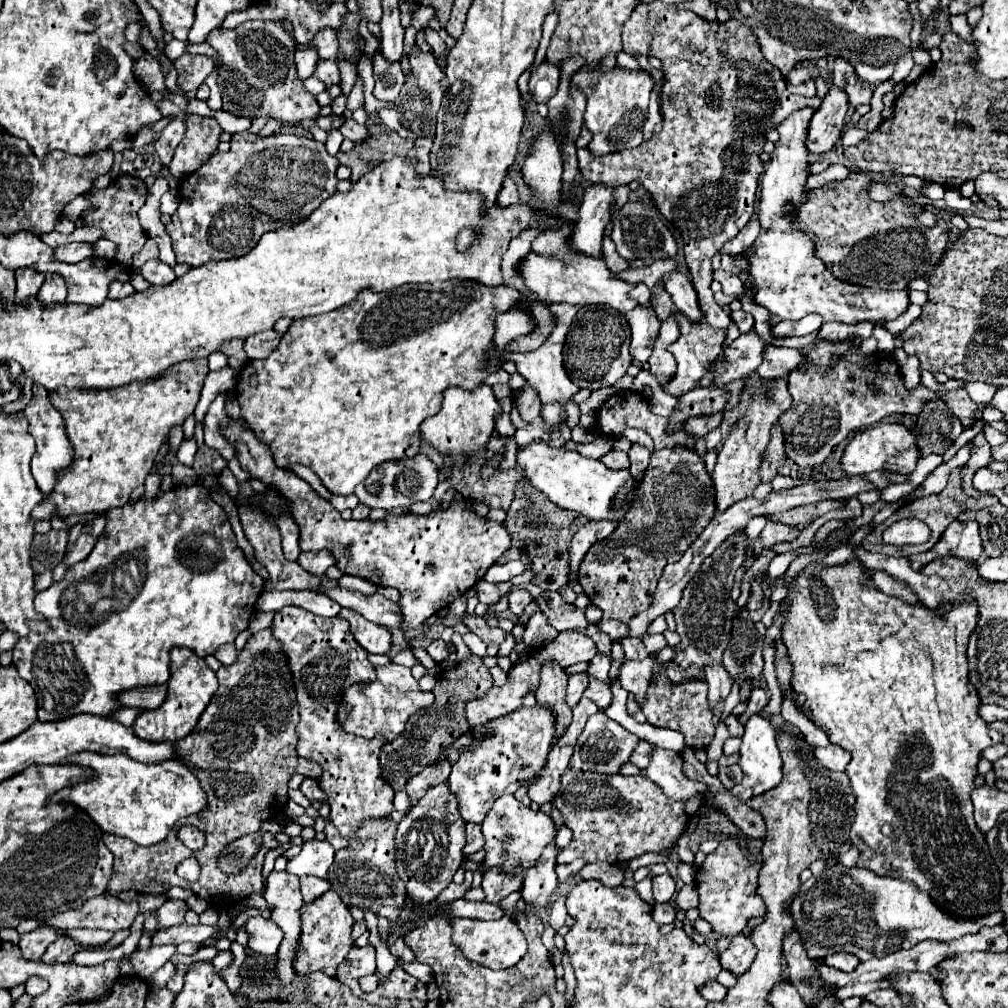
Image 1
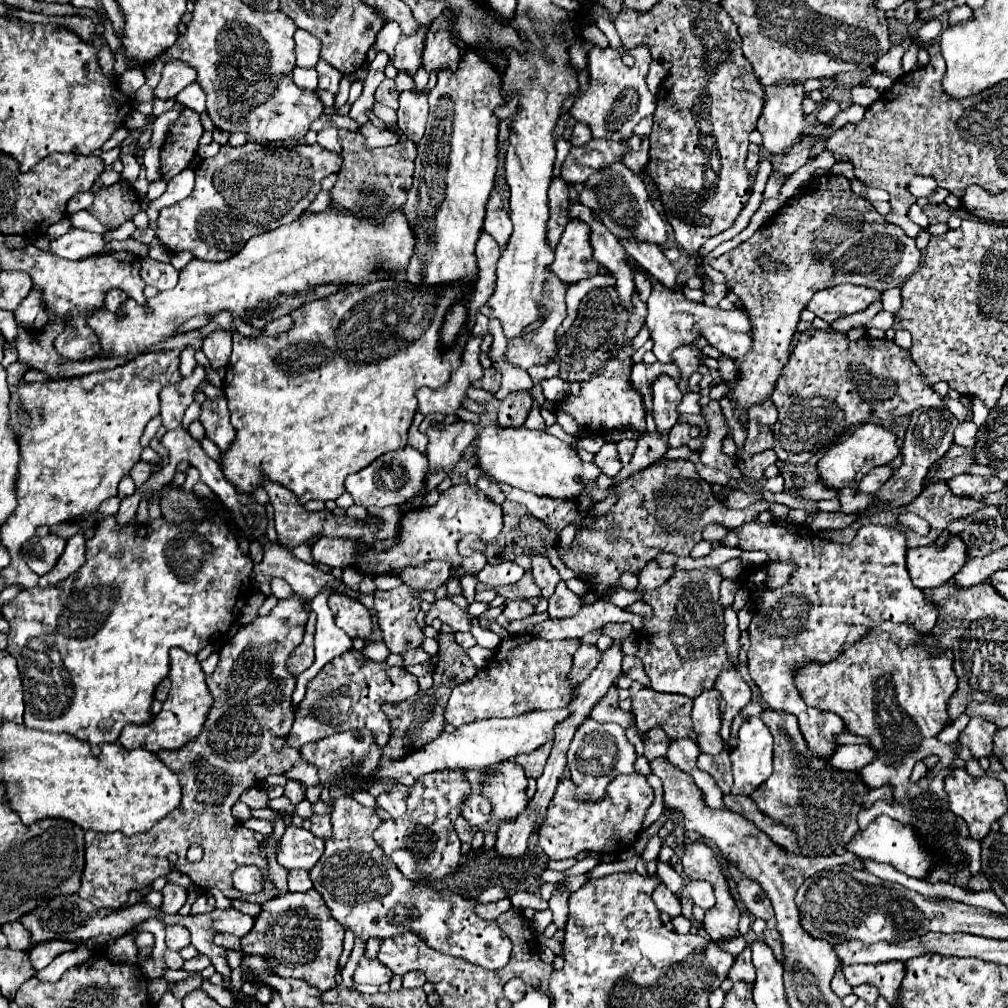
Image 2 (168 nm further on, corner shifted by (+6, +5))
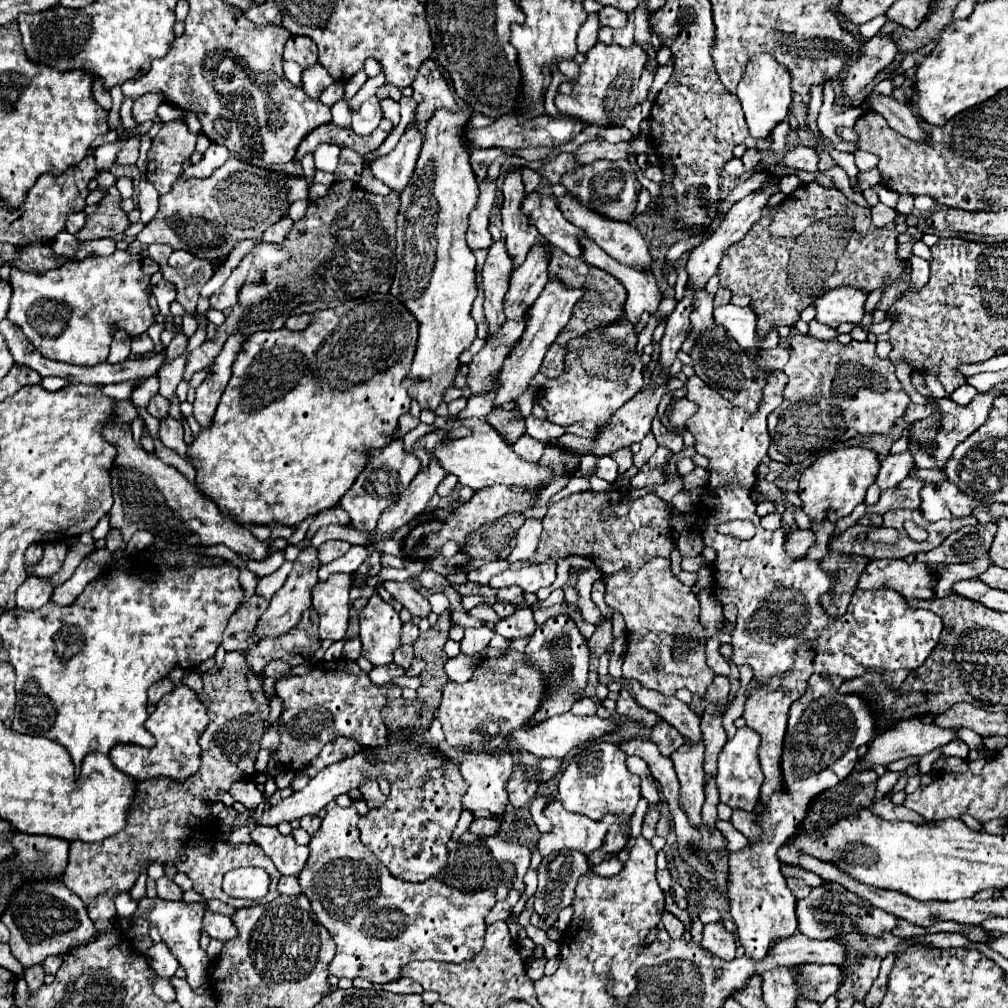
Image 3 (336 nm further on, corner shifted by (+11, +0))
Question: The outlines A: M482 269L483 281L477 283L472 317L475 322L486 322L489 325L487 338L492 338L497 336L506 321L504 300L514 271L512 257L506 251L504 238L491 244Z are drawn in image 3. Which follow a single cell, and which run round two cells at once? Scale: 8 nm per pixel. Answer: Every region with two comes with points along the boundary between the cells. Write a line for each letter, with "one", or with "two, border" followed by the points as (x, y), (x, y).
A: two, border (482, 283), (483, 302), (485, 321)

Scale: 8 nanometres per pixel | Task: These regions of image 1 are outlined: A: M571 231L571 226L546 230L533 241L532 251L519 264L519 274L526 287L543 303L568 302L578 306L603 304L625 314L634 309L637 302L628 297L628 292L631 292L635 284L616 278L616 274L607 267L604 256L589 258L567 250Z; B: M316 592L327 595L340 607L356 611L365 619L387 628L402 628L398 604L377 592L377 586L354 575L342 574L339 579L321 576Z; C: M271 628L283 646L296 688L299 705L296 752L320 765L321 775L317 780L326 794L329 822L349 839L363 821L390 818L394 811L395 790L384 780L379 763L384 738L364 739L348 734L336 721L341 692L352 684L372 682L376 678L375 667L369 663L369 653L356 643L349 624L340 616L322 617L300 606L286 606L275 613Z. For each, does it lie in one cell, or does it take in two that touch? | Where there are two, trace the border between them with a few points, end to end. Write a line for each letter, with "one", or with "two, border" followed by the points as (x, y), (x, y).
A: one
B: two, border (337, 580), (341, 586), (350, 590), (359, 590), (365, 594), (376, 592)
C: one

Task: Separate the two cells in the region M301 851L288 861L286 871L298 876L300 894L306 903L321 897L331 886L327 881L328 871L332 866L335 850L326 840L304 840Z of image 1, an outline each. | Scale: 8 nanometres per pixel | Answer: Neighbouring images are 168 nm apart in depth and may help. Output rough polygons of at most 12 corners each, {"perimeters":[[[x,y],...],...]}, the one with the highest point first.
{"perimeters":[[[304,840],[286,871],[327,879],[335,850],[326,840]],[[299,877],[300,894],[306,903],[331,888],[327,879]]]}

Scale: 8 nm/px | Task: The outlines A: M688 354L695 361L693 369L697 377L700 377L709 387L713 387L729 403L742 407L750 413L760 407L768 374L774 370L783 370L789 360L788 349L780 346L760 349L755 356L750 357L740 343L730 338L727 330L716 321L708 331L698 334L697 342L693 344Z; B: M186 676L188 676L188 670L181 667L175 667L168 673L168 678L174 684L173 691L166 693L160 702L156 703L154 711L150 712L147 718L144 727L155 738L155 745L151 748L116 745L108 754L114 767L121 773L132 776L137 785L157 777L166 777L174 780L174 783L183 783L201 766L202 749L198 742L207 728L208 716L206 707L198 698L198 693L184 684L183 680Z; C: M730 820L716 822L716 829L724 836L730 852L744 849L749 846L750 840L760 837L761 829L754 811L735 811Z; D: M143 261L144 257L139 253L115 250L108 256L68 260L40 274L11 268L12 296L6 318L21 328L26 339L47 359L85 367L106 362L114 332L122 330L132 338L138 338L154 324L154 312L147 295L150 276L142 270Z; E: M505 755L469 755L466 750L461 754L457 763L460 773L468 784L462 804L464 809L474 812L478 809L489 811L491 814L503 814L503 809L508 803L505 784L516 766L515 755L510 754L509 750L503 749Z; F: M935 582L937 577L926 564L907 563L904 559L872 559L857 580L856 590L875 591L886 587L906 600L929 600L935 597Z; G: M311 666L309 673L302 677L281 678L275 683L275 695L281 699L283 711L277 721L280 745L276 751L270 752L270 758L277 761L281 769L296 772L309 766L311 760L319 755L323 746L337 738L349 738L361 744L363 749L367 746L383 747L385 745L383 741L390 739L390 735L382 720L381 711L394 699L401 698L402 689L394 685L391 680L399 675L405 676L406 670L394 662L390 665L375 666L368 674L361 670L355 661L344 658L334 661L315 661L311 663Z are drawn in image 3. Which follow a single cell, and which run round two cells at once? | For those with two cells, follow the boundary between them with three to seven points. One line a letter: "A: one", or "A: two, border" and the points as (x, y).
A: one
B: one
C: two, border (730, 821), (740, 832), (750, 839)
D: one
E: one
F: one
G: two, border (368, 674), (368, 678), (377, 685), (384, 685), (390, 682)

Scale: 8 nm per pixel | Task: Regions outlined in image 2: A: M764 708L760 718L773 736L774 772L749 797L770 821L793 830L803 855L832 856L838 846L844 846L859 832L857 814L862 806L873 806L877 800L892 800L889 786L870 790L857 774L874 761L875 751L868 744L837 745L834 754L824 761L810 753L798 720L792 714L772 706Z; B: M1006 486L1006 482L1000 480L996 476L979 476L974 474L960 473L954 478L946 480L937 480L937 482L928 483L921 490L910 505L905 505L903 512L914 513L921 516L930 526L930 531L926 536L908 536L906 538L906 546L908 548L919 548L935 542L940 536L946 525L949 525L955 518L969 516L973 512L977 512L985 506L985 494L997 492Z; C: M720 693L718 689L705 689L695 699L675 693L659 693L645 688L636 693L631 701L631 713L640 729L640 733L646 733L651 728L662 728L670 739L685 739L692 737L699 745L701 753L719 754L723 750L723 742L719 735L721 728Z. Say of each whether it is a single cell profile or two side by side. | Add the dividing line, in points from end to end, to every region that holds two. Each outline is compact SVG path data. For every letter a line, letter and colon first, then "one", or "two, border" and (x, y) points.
A: two, border (826, 761), (838, 769), (856, 771)
B: two, border (947, 481), (947, 486), (956, 496), (983, 498)
C: two, border (694, 699), (690, 711), (691, 733), (693, 735)

